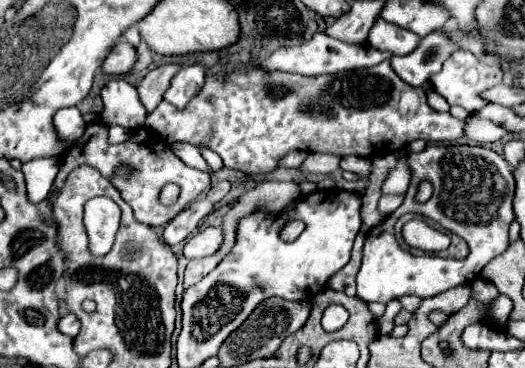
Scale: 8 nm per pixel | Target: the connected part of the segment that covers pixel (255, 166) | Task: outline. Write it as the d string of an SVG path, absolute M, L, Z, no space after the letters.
M382 61L370 69L316 77L244 69L236 71L236 75L228 75L226 81L206 79L200 95L182 111L162 101L176 71L178 65L160 65L140 81L138 95L146 113L150 113L144 127L168 145L184 141L208 147L222 157L226 167L246 175L274 171L280 159L292 149L370 159L372 155L396 153L414 139L454 143L464 137L466 121L454 119L450 113L434 111L426 103L424 89L404 83L392 71L390 61Z

